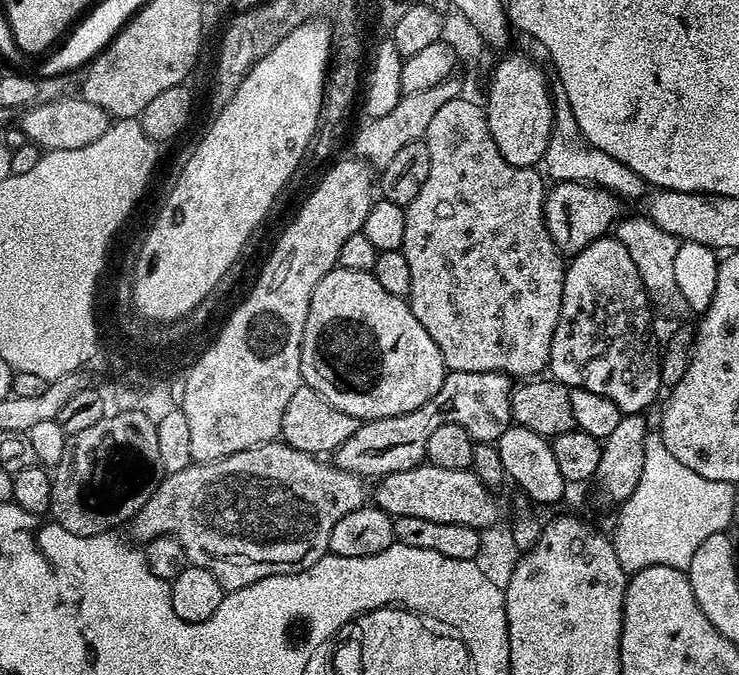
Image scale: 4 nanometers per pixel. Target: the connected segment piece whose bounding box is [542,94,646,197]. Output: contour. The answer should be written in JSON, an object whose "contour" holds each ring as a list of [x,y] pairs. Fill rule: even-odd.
{"contour":[[[557,95],[554,100],[552,137],[546,146],[546,154],[542,161],[543,171],[549,177],[552,175],[551,179],[553,181],[579,180],[606,188],[609,192],[619,194],[621,197],[628,195],[636,196],[640,191],[642,191],[641,193],[645,191],[646,185],[644,181],[634,174],[634,170],[622,166],[622,162],[610,158],[610,154],[592,147],[587,142],[581,142],[580,139],[580,131],[574,122],[574,114],[570,110],[570,102],[564,95]]]}

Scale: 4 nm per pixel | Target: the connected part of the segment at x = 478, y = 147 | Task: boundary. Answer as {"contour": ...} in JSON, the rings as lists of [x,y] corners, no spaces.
{"contour":[[[457,98],[446,102],[446,106],[442,106],[434,113],[430,126],[426,126],[423,142],[430,150],[430,174],[426,174],[426,182],[422,182],[422,190],[418,190],[414,202],[410,202],[404,208],[406,234],[402,251],[407,265],[410,266],[410,290],[406,299],[412,308],[414,318],[422,322],[426,334],[434,338],[434,346],[442,350],[445,369],[453,372],[502,372],[509,378],[536,378],[543,373],[540,371],[548,368],[550,346],[562,310],[562,286],[566,267],[565,257],[561,256],[546,230],[544,221],[545,177],[536,168],[510,166],[510,162],[502,158],[498,146],[494,146],[485,105],[464,99]]]}

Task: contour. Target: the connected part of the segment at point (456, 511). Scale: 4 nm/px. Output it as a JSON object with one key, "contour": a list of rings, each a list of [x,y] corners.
{"contour":[[[423,463],[398,474],[381,476],[375,481],[375,507],[393,518],[409,516],[426,518],[426,522],[442,522],[454,526],[470,526],[481,530],[495,525],[501,518],[500,504],[495,500],[493,489],[484,485],[466,468],[446,470],[446,466]]]}

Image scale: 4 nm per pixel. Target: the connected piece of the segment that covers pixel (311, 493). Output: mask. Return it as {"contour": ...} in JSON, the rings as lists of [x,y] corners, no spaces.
{"contour":[[[283,442],[261,444],[259,448],[242,450],[238,454],[230,454],[226,458],[211,460],[205,464],[193,462],[190,466],[186,466],[186,470],[169,472],[161,479],[149,500],[131,519],[130,528],[132,528],[133,534],[140,539],[140,542],[153,540],[156,536],[172,536],[182,546],[182,550],[186,550],[189,565],[202,570],[210,570],[210,574],[214,574],[214,578],[218,578],[218,582],[226,590],[245,588],[262,578],[301,572],[310,566],[314,566],[314,562],[318,562],[322,557],[329,555],[330,530],[334,530],[336,523],[341,518],[346,518],[346,514],[365,507],[366,504],[366,500],[364,500],[365,481],[361,477],[355,476],[353,472],[347,472],[336,467],[335,463],[319,464],[320,462],[317,457],[311,456],[309,452],[294,450],[289,444]]]}

